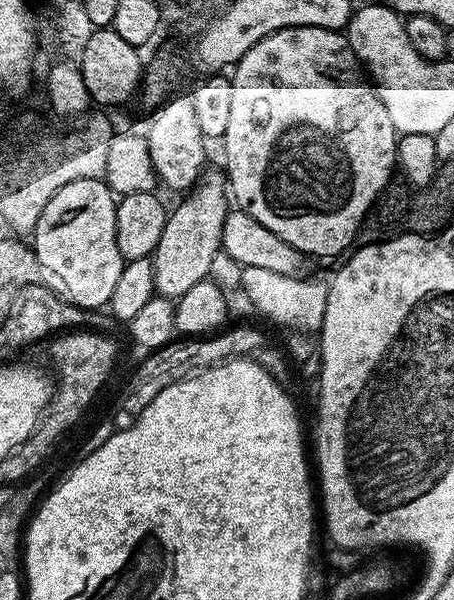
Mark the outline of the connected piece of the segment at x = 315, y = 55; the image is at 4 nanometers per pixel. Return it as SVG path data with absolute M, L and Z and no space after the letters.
M321 27L281 28L277 32L273 32L270 35L263 37L258 44L249 49L246 55L237 62L236 66L234 66L231 71L231 78L233 80L233 84L231 85L231 114L227 121L227 133L223 137L223 144L225 143L225 164L223 164L223 170L227 180L227 190L231 196L232 202L236 204L240 210L246 211L246 213L253 217L255 221L259 221L261 225L266 226L272 233L277 234L283 241L293 246L295 250L301 251L306 257L312 257L312 255L337 255L340 251L345 250L345 252L348 252L350 250L349 242L352 244L354 240L356 240L357 233L361 229L361 222L364 221L367 212L373 208L373 202L377 200L377 196L380 195L386 187L390 186L391 178L389 179L389 174L391 174L392 171L395 171L399 133L395 129L395 125L391 125L391 116L388 115L387 109L383 105L383 101L381 100L376 86L370 85L368 82L366 82L367 84L352 83L352 81L349 80L359 78L361 71L363 75L362 64L359 62L356 53L351 49L348 34Z

